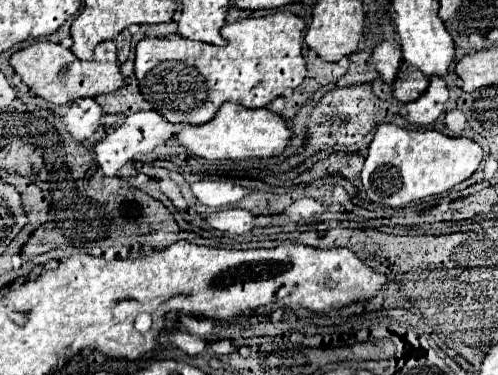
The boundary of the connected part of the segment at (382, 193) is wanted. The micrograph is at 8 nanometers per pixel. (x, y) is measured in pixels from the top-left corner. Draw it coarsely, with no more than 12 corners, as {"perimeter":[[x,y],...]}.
{"perimeter":[[380,124],[360,178],[398,208],[478,170],[480,144]]}

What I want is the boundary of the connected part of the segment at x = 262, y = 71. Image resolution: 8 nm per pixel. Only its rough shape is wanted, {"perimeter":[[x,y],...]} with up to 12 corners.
{"perimeter":[[304,20],[222,28],[226,46],[144,38],[142,96],[168,122],[264,108],[306,76]]}

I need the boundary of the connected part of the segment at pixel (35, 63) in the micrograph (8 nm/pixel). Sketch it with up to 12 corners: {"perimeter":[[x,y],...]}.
{"perimeter":[[36,40],[10,64],[54,104],[120,88],[112,40],[78,60],[62,44]]}

